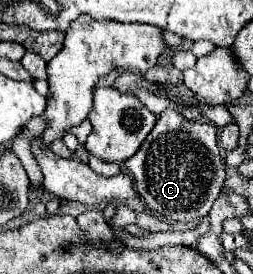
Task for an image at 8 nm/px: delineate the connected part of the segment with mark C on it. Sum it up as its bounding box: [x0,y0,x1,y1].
[125,109,225,223]

